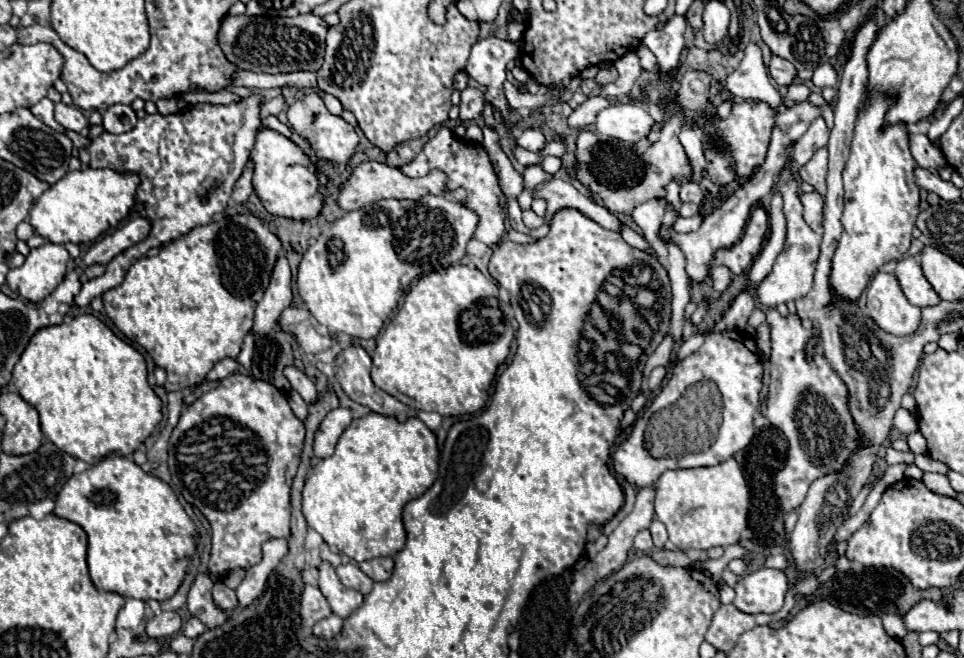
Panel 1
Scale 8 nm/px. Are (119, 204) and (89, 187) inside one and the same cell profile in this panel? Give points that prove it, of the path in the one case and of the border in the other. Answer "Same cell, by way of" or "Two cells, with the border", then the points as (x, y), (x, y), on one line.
Same cell, by way of (118, 204)

